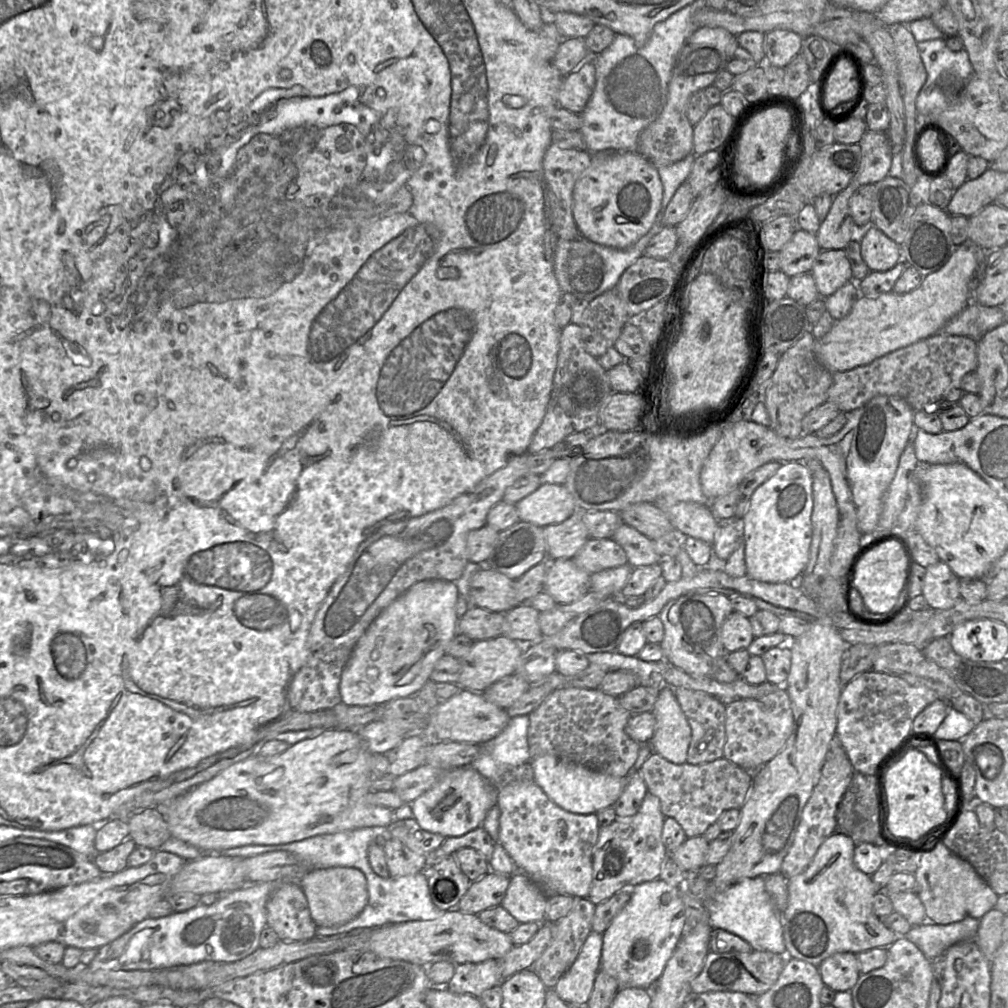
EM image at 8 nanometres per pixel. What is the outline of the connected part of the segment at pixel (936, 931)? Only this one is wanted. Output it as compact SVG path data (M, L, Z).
M972 917L947 925L934 924L926 919L923 924L912 926L904 936L931 960L941 957L945 950L954 943L974 940L979 923L979 919Z

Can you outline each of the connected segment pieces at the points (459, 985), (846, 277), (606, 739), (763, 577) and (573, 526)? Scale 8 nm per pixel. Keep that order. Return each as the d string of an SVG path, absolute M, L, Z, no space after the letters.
M488 959L456 965L453 977L444 987L456 994L480 997L485 990L500 986L503 980L498 961Z
M844 249L822 250L810 273L819 296L824 298L853 280L851 264Z
M560 688L552 691L528 716L531 759L551 755L618 778L628 777L634 770L641 744L625 732L632 715L621 706L618 697L605 694L599 688Z
M781 463L776 473L753 492L740 521L745 544L745 564L750 578L768 583L794 583L804 572L809 561L812 539L812 481L812 473L804 463Z
M579 510L559 524L543 527L543 531L547 543L547 558L552 560L573 559L590 538Z

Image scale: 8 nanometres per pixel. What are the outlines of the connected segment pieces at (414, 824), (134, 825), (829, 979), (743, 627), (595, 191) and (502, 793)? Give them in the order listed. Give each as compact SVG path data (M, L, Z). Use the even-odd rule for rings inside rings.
M414 818L393 820L385 829L389 838L398 839L417 853L431 853L442 845L444 836L424 830Z
M148 808L136 814L130 819L128 825L129 838L135 842L136 847L144 846L152 850L158 850L172 836L162 814L156 808Z
M853 952L835 953L824 959L818 969L824 985L835 992L850 991L861 974Z
M739 612L731 613L721 626L720 638L726 653L747 650L755 638L749 618Z
M638 152L593 155L592 164L574 185L575 223L580 235L593 243L615 249L630 247L650 230L660 211L663 185L657 168Z
M535 781L497 787L496 806L500 809L498 842L519 871L550 879L559 892L588 898L592 882L592 856L599 833L595 813L577 814L554 803Z

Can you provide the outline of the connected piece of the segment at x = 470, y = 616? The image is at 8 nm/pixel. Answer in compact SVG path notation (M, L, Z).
M470 607L458 620L458 632L473 641L485 640L503 634L505 613Z

